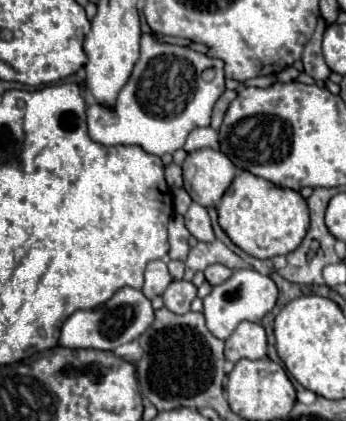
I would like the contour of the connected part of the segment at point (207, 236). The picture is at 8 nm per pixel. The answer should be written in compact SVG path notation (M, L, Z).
M191 204L189 212L185 214L185 226L199 242L213 242L215 234L211 228L211 220L207 210L201 204Z

